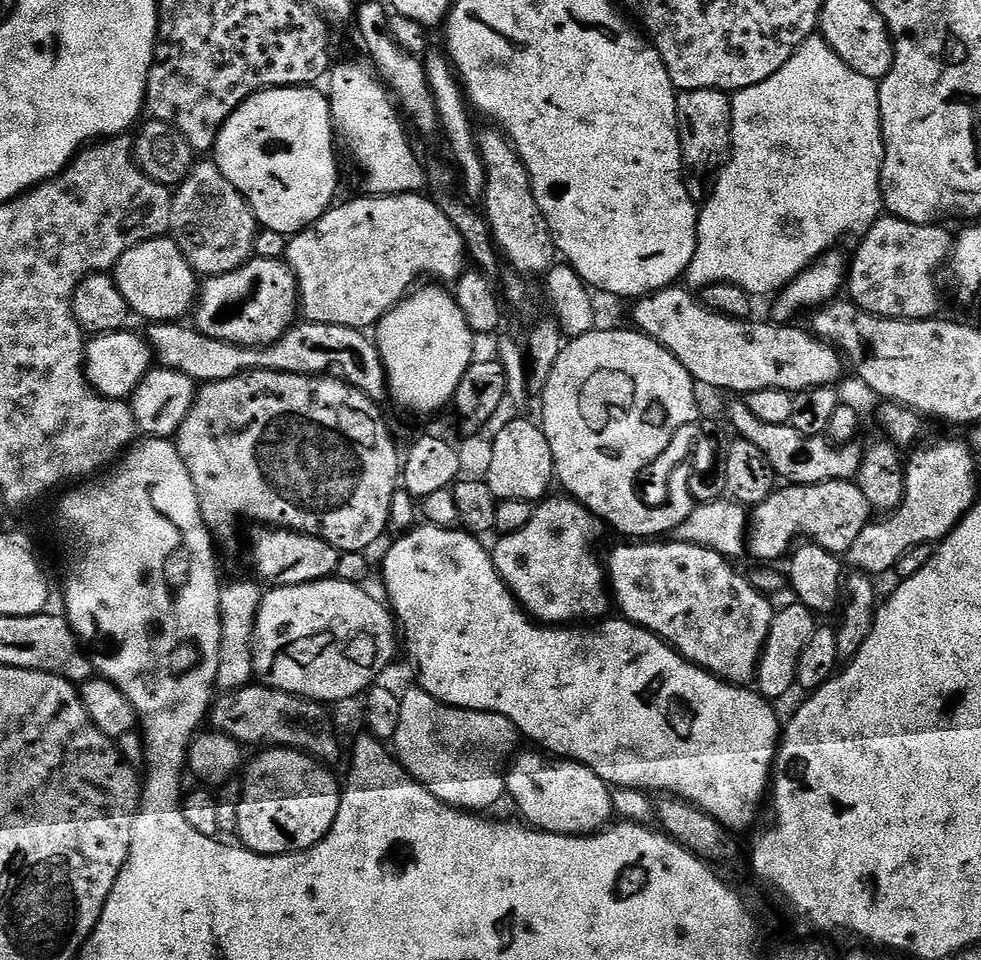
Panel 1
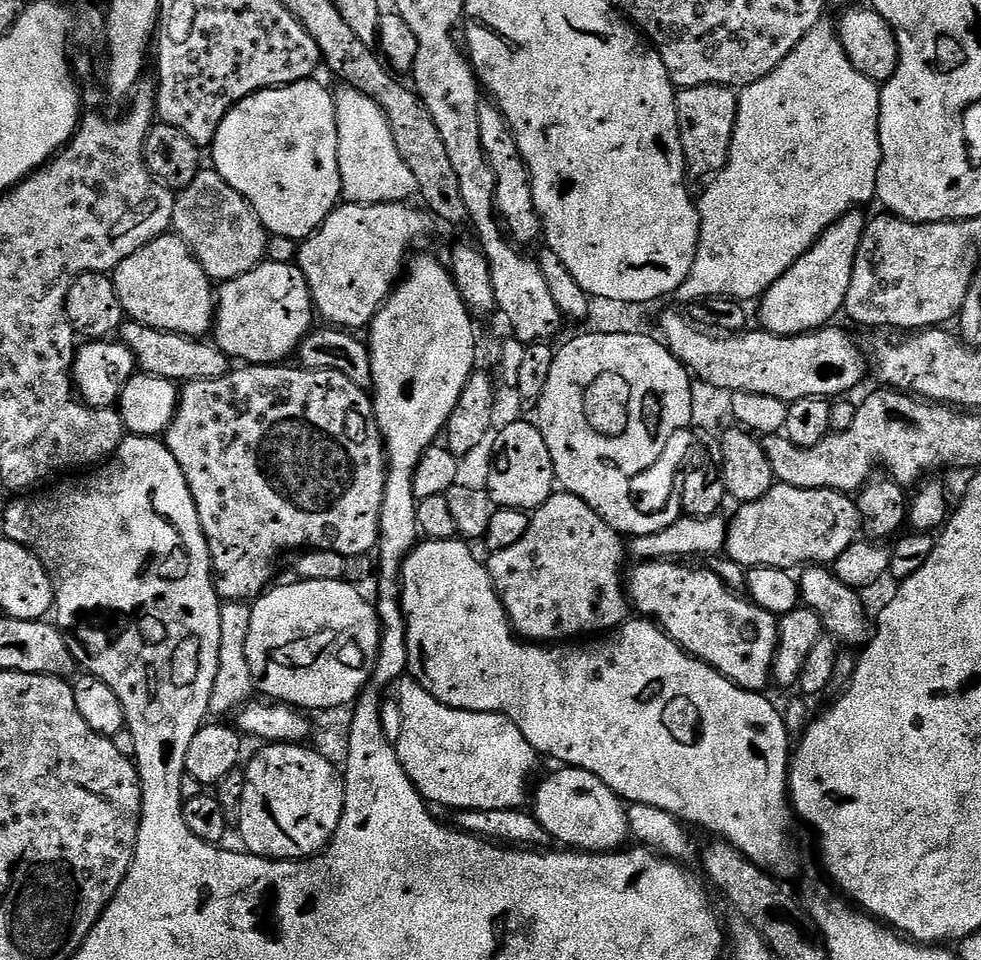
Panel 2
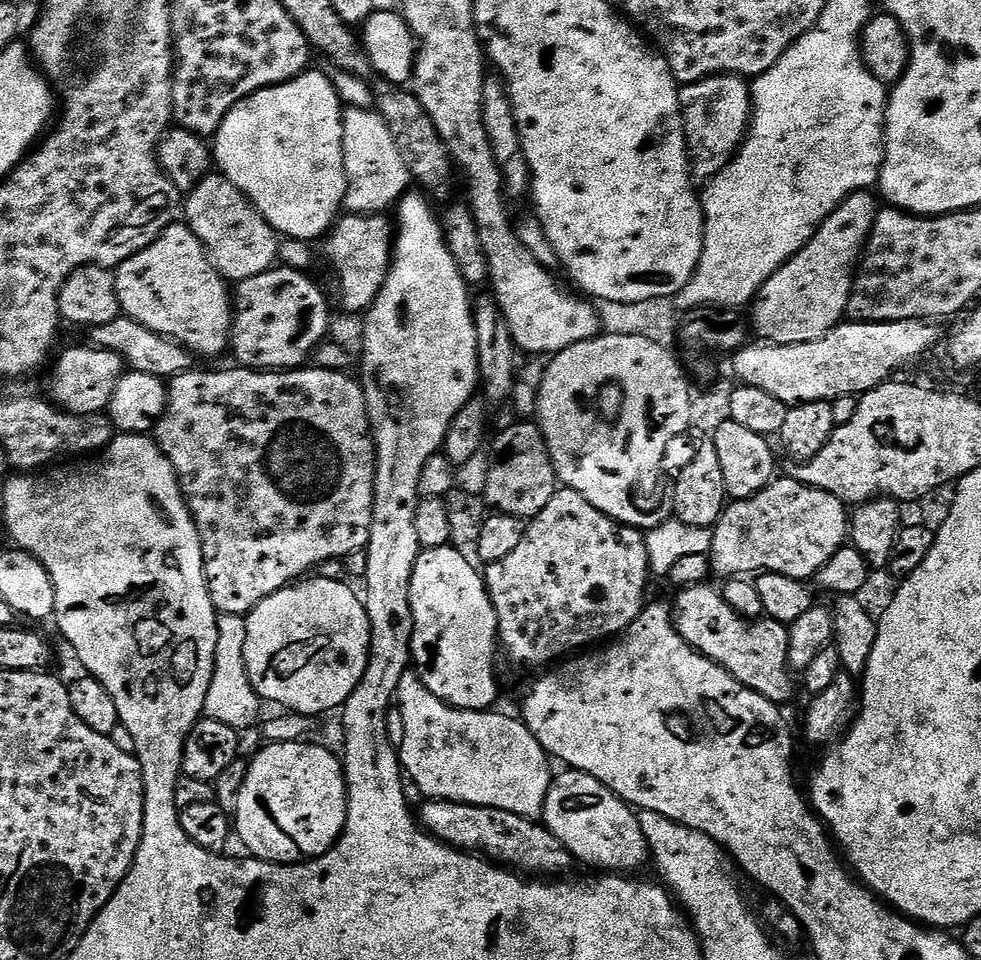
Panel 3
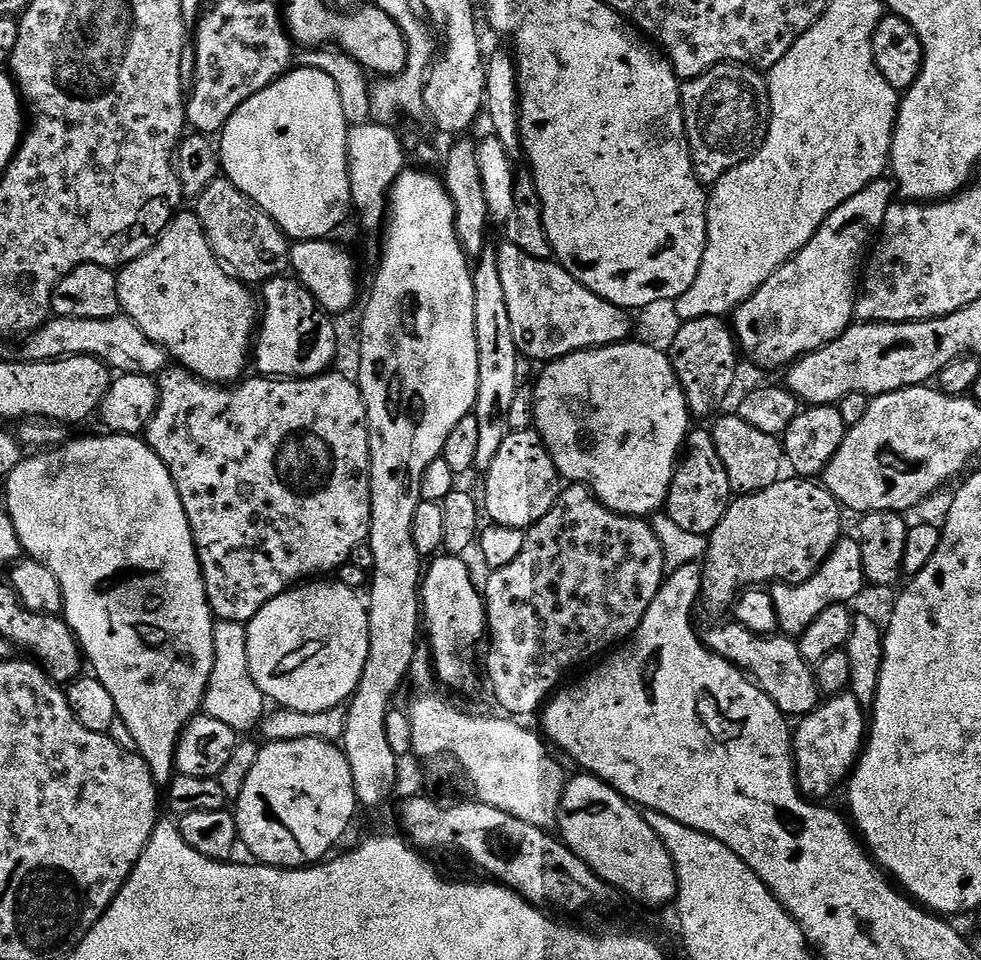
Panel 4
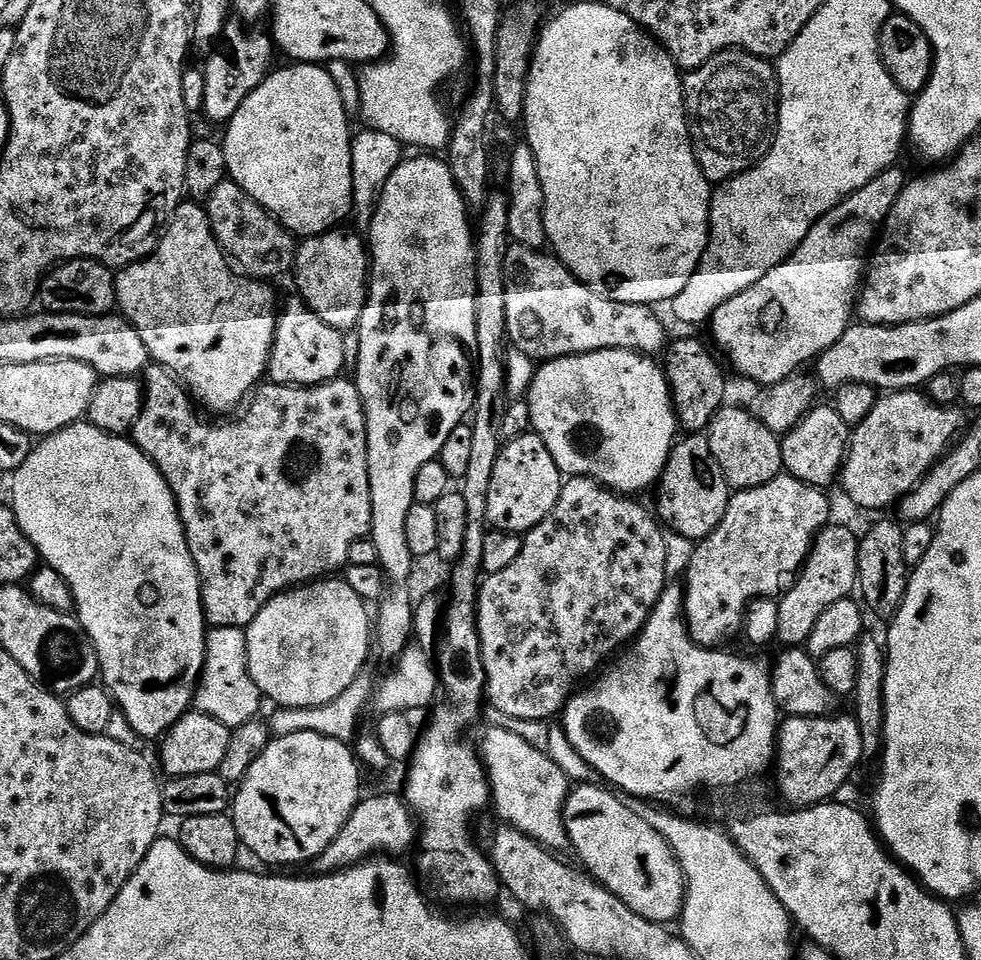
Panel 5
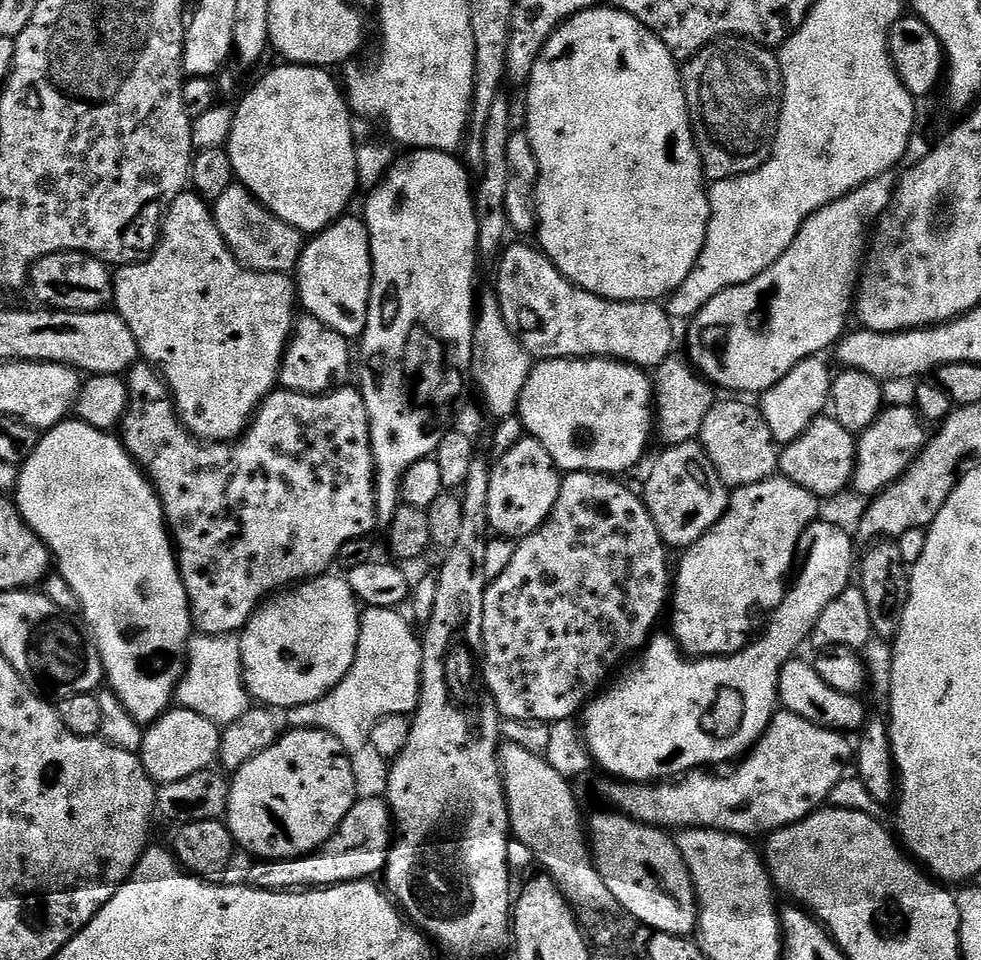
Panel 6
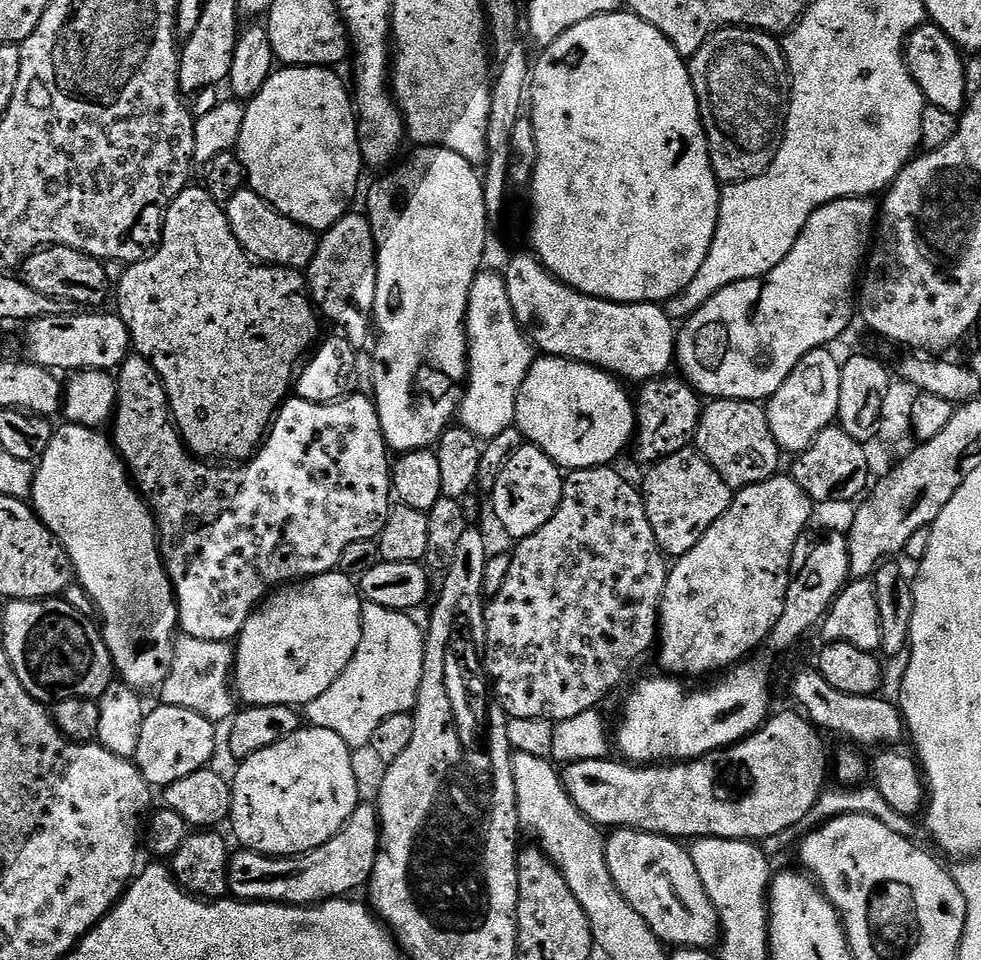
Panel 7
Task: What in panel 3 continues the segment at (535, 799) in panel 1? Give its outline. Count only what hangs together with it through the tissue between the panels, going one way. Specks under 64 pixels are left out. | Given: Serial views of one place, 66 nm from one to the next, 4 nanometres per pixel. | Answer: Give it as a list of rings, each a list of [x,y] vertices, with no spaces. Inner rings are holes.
[[[564,770],[564,773],[557,775],[555,779],[552,781],[552,785],[550,786],[550,790],[546,796],[546,802],[544,803],[544,810],[542,813],[542,822],[548,827],[550,830],[550,834],[554,834],[554,838],[558,838],[558,842],[562,842],[562,846],[566,846],[566,850],[570,850],[570,854],[577,861],[580,860],[584,864],[589,864],[592,868],[600,868],[596,870],[603,870],[608,874],[632,874],[635,868],[640,868],[644,863],[649,863],[650,853],[648,850],[648,843],[646,842],[646,838],[642,834],[642,826],[640,825],[640,817],[634,811],[631,804],[628,804],[621,798],[621,796],[616,796],[612,793],[611,790],[608,789],[602,782],[598,782],[598,778],[594,778],[588,772],[577,772],[575,770]]]

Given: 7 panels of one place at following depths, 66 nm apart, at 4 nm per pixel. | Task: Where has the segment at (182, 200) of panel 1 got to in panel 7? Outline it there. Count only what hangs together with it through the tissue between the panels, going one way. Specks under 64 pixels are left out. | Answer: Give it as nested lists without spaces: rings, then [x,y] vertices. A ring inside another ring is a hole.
[[[245,186],[242,190],[238,190],[238,194],[230,198],[226,211],[234,238],[238,238],[238,242],[253,260],[274,268],[307,270],[311,266],[314,254],[320,245],[317,233],[286,218],[251,188]]]

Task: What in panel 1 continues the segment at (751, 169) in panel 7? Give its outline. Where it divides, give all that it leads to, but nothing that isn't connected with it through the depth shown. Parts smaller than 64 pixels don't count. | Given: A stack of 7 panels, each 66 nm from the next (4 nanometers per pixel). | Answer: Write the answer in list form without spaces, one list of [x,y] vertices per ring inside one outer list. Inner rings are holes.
[[[718,90],[679,93],[676,98],[676,117],[685,165],[696,172],[715,173],[723,169],[732,154],[732,101],[729,93]]]

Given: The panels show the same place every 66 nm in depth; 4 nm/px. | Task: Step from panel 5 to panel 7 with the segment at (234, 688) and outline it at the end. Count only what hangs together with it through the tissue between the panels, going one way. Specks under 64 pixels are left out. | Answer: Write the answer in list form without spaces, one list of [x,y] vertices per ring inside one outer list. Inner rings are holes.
[[[179,635],[173,643],[171,670],[159,689],[159,699],[163,704],[182,706],[183,709],[201,714],[212,723],[225,723],[236,712],[236,698],[230,687],[234,667],[235,649],[231,643],[206,642]]]

